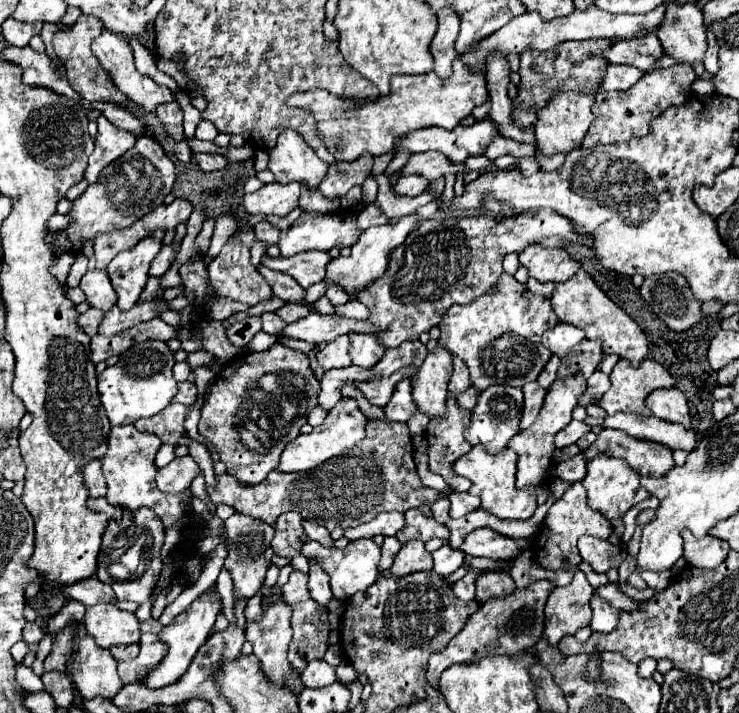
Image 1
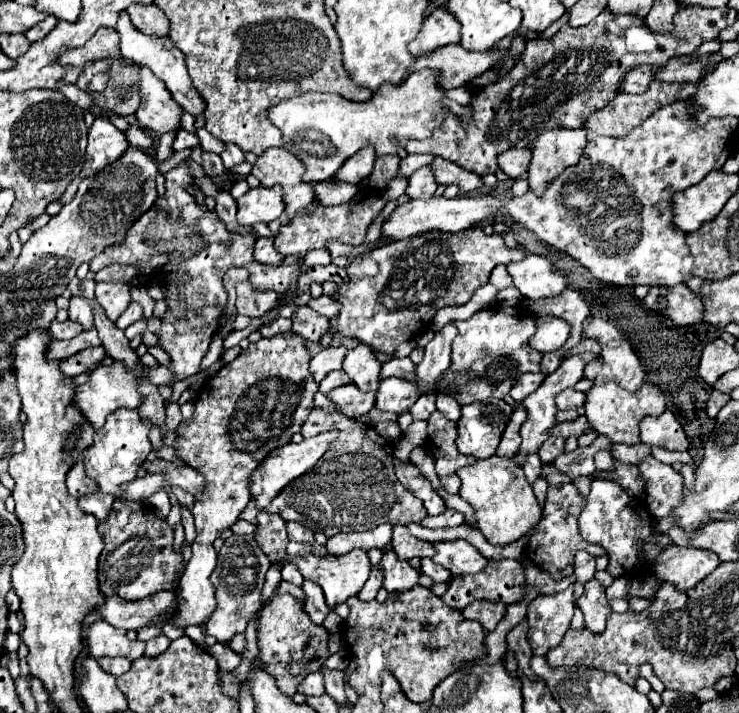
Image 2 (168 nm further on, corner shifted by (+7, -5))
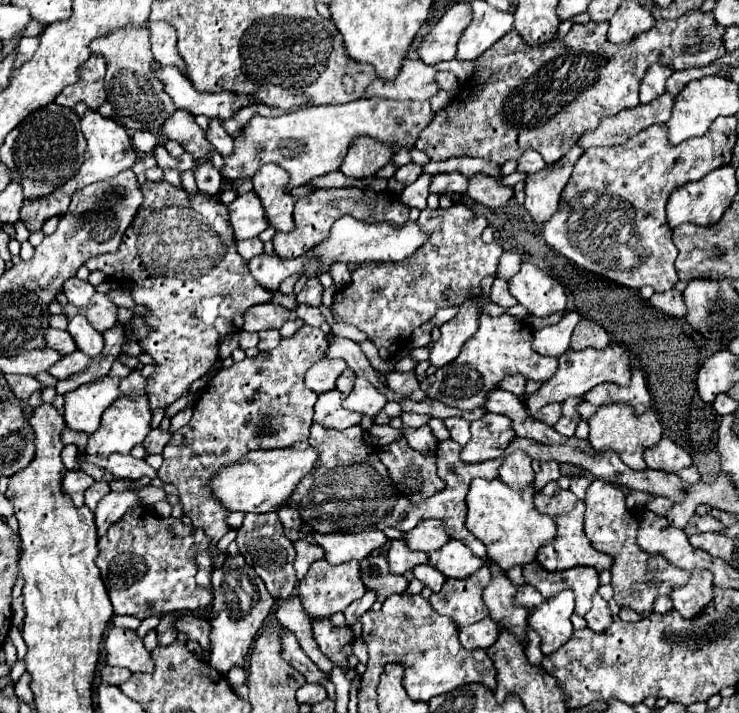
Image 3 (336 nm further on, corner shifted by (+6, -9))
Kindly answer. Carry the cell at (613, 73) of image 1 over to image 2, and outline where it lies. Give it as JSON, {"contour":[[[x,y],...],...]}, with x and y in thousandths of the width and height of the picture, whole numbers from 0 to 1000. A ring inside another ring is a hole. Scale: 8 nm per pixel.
{"contour":[[[866,91],[858,94],[855,100],[850,100],[850,105],[844,108],[844,116],[839,122],[842,130],[871,130],[877,125],[877,116],[888,108],[888,97],[877,94],[877,91]]]}

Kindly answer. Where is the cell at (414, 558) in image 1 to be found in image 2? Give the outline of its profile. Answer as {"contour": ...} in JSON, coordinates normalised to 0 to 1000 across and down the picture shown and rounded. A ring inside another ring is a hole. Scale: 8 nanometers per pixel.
{"contour":[[[522,773],[514,784],[514,798],[520,804],[517,823],[530,832],[530,829],[552,829],[566,818],[568,804],[555,795],[552,787],[539,787],[533,773]]]}

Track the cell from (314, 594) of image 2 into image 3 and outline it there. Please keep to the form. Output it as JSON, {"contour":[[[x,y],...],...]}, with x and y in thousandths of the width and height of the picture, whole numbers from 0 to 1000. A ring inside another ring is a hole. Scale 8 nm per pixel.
{"contour":[[[429,865],[424,868],[424,893],[432,905],[432,910],[453,930],[453,933],[461,933],[470,944],[472,952],[480,950],[480,941],[470,938],[470,921],[461,916],[464,905],[478,899],[480,891],[472,879],[453,879],[445,865]]]}

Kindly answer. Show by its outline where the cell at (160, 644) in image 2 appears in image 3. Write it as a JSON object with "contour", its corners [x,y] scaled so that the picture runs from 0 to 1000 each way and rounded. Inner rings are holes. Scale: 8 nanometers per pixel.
{"contour":[[[223,863],[212,879],[215,905],[229,905],[240,896],[240,885],[234,885],[234,863]]]}

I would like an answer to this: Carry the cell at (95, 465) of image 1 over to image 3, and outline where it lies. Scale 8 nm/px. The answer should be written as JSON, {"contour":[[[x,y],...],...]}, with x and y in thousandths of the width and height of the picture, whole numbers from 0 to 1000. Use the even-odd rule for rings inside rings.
{"contour":[[[91,661],[91,663],[88,663],[88,672],[85,672],[88,691],[96,694],[101,711],[110,711],[110,708],[112,708],[112,691],[115,691],[115,686],[120,686],[126,677],[129,677],[129,672],[126,672],[123,666],[112,663],[112,661]]]}

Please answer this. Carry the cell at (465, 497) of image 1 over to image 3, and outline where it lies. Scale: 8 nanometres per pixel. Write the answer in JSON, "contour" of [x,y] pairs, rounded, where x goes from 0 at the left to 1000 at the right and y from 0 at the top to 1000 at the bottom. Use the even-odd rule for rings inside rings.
{"contour":[[[575,728],[559,745],[553,745],[548,753],[551,753],[551,764],[556,770],[575,773],[575,776],[583,776],[583,773],[599,767],[610,756],[599,728]]]}

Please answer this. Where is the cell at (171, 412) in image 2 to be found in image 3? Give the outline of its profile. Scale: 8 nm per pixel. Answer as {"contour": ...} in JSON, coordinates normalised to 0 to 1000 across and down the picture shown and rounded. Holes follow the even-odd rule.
{"contour":[[[212,599],[212,602],[207,602],[207,604],[196,613],[194,627],[196,627],[204,638],[207,638],[207,635],[218,635],[221,627],[223,627],[223,621],[226,621],[231,613],[234,613],[234,607],[231,607],[229,602]]]}

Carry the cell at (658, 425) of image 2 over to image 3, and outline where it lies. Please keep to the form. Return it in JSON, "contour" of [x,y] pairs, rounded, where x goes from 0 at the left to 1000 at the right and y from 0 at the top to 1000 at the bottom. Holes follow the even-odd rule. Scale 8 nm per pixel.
{"contour":[[[897,613],[889,624],[878,627],[870,635],[870,641],[873,641],[876,655],[894,658],[903,663],[916,663],[919,658],[935,652],[935,638],[905,613]]]}

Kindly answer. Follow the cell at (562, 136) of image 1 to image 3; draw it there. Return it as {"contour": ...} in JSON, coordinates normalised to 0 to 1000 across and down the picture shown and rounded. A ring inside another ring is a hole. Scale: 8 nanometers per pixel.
{"contour":[[[778,201],[759,226],[740,231],[737,237],[727,240],[724,245],[716,245],[710,254],[710,293],[719,299],[721,310],[735,313],[754,296],[754,285],[759,276],[759,268],[765,257],[773,248],[773,240],[781,229],[781,223],[789,217],[789,209],[783,201]]]}

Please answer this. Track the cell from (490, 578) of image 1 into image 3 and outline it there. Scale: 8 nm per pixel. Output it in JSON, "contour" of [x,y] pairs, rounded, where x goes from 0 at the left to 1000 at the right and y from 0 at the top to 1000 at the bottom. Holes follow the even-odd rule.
{"contour":[[[656,865],[640,877],[632,877],[621,885],[621,896],[624,896],[624,905],[629,910],[645,910],[645,907],[664,907],[675,893],[675,877]]]}

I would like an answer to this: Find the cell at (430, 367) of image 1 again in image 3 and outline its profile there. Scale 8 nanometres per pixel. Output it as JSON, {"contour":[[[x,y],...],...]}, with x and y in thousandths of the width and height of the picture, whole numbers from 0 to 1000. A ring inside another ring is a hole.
{"contour":[[[635,419],[635,425],[624,428],[624,436],[616,447],[597,456],[597,475],[583,484],[581,501],[589,518],[608,512],[608,506],[613,506],[624,495],[629,478],[637,475],[645,464],[645,447],[648,436],[643,433],[643,419]]]}

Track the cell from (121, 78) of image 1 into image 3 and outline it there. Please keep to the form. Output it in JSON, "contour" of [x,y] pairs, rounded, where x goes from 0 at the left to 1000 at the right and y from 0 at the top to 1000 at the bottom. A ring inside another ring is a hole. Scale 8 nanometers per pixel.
{"contour":[[[234,156],[218,175],[218,187],[223,195],[234,195],[250,206],[250,212],[261,215],[264,226],[280,226],[286,203],[277,195],[275,181],[264,173],[264,164],[256,156]]]}

